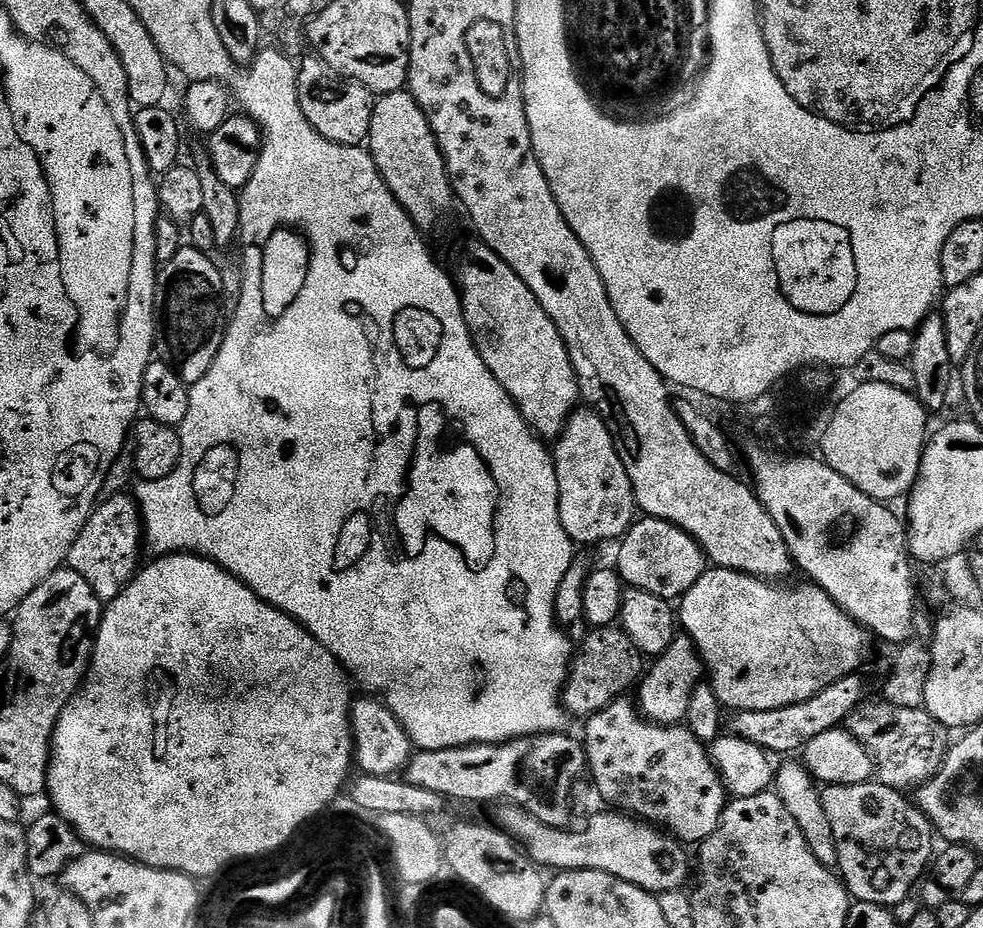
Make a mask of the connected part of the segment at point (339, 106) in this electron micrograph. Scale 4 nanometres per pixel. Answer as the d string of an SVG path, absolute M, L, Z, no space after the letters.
M310 54L304 61L299 61L296 89L302 114L306 114L310 126L314 126L314 130L322 134L322 138L335 144L353 146L363 145L367 141L374 95L366 86L358 81L348 80L332 70L318 55Z

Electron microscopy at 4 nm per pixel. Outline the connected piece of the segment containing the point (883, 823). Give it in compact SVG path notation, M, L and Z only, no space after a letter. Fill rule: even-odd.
M879 782L834 784L822 792L837 848L835 867L849 897L862 904L893 906L919 885L934 855L934 829L903 791Z

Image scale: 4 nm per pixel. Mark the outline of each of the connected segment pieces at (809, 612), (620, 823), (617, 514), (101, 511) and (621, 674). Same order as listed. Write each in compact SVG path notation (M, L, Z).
M709 567L690 586L690 590L682 597L678 604L678 624L687 635L692 637L696 643L696 651L699 652L703 667L706 669L707 679L710 681L712 689L716 691L716 697L720 699L721 705L728 710L778 710L782 706L797 704L803 700L809 700L814 694L818 694L826 686L830 686L835 680L841 680L844 676L853 675L856 668L864 660L864 651L868 648L869 633L857 624L851 616L838 607L816 584L803 582L797 588L780 588L779 583L761 580L758 576L748 576L745 572L735 572L729 568Z
M507 802L501 803L499 805L500 808L496 812L496 821L494 821L495 827L500 830L504 835L511 837L512 840L516 842L517 845L522 849L525 856L528 857L529 860L532 861L533 864L539 866L541 869L549 870L548 868L552 868L551 870L555 870L556 872L573 872L574 870L602 870L606 874L610 874L614 878L622 878L626 882L630 882L634 886L638 886L639 888L644 888L647 892L653 894L659 894L662 892L674 892L685 887L684 883L689 883L690 880L690 856L688 860L688 856L686 853L685 845L681 844L679 840L675 840L673 836L669 836L667 832L631 815L625 814L622 812L617 812L615 810L604 810L608 812L600 812L597 816L592 816L588 820L588 825L585 826L581 832L567 832L564 828L551 828L553 825L551 823L539 820L533 812L528 811L528 809L524 808L521 804L509 804Z
M578 408L555 444L552 453L559 486L559 518L567 536L578 546L621 539L635 521L636 507L632 483L604 420L595 409Z
M127 493L116 494L93 509L68 552L66 564L90 583L101 602L108 604L119 596L124 585L136 574L142 541L143 521L138 503Z
M619 626L611 628L593 628L585 640L579 641L575 649L572 662L568 666L568 677L564 679L564 688L562 691L562 703L564 711L569 717L581 716L587 718L595 712L600 712L608 704L612 704L618 697L621 697L628 687L637 679L636 659L638 653L630 634L626 634L624 629Z

